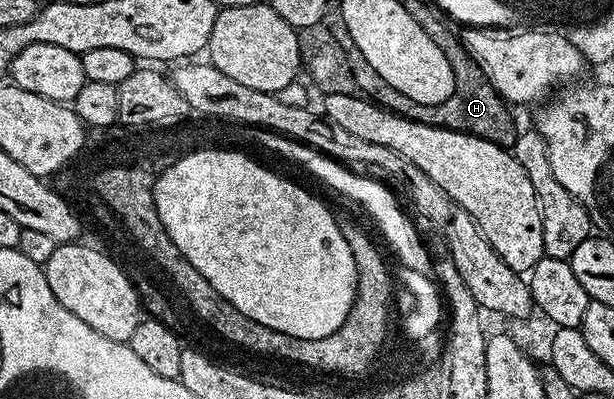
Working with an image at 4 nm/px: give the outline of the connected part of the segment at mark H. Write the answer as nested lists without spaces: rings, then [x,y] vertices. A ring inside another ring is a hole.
[[[369,67],[367,73],[356,73],[356,76],[359,77],[359,84],[370,90],[370,100],[374,101],[376,105],[382,105],[391,113],[433,127],[441,127],[458,133],[470,133],[473,137],[480,137],[489,143],[500,145],[502,149],[508,151],[515,148],[515,140],[518,139],[521,129],[520,126],[515,126],[515,117],[511,114],[512,106],[504,101],[503,96],[496,91],[493,83],[489,83],[489,79],[484,73],[475,73],[475,69],[471,69],[471,77],[459,77],[453,95],[449,95],[449,99],[445,99],[445,103],[436,105],[417,103],[399,96],[399,93],[387,88],[387,83],[379,79],[379,75],[377,75],[377,71],[373,71],[373,67]]]

